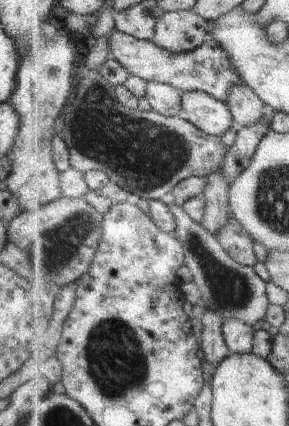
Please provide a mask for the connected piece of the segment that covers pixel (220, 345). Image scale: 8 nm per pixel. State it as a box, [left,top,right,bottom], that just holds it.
[201,308,234,366]

